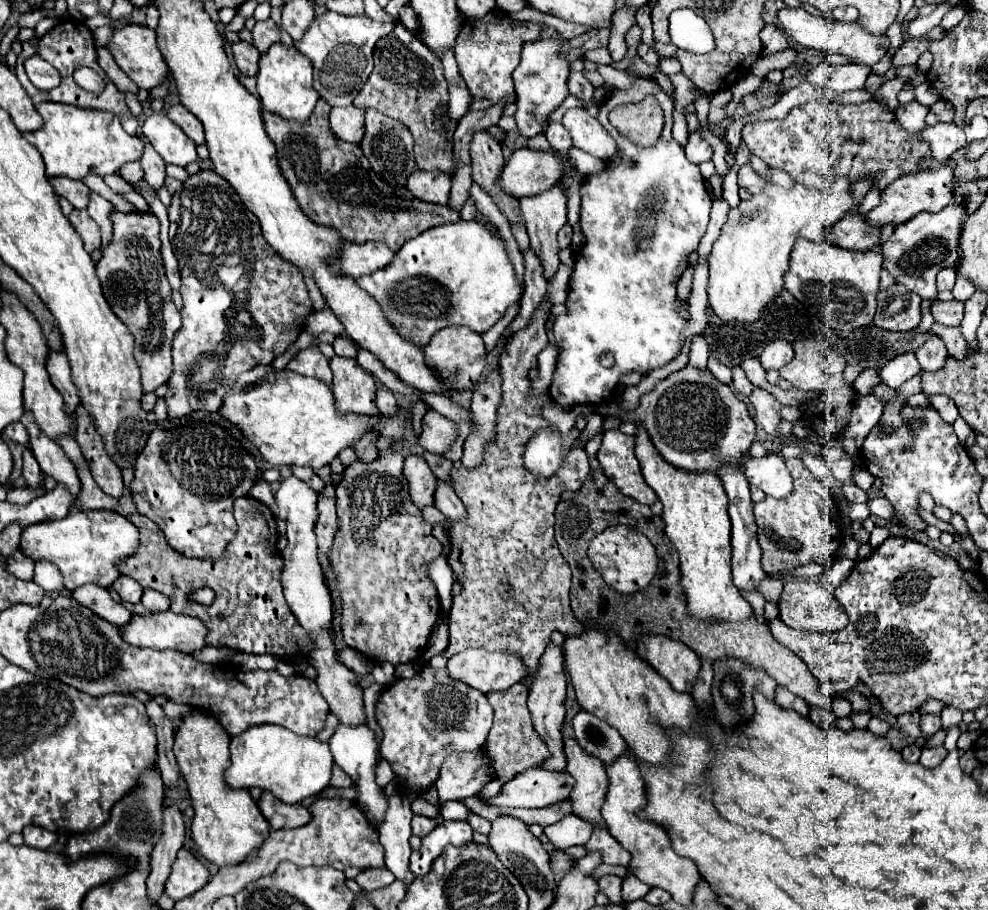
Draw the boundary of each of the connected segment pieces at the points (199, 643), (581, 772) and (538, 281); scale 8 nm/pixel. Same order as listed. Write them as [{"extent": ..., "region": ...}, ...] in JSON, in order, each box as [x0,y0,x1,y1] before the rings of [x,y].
[{"extent":[119,612,205,652],"region":[[[159,612],[159,614],[133,614],[127,626],[119,626],[121,638],[131,644],[131,646],[147,646],[147,648],[157,648],[157,650],[177,650],[177,652],[195,652],[205,648],[205,624],[201,620],[191,618],[191,616],[181,616],[173,612]]]},{"extent":[565,738,609,828],"region":[[[573,738],[565,740],[565,756],[567,772],[575,780],[569,794],[573,814],[593,826],[605,828],[607,824],[601,816],[601,806],[609,788],[605,764],[601,764],[601,760],[593,756],[585,756],[585,752],[581,752],[579,744]]]},{"extent":[503,250,547,340],"region":[[[531,250],[523,252],[523,258],[525,258],[525,292],[521,298],[519,314],[515,316],[515,320],[503,334],[505,340],[527,328],[529,320],[533,318],[533,312],[539,308],[539,304],[543,302],[545,292],[547,292],[547,282],[543,278],[543,268],[541,268],[539,258]]]}]

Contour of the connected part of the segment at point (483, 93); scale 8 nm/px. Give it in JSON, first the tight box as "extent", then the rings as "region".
{"extent":[455,12,541,104],"region":[[[491,12],[485,18],[479,20],[467,20],[455,40],[455,58],[459,72],[473,96],[473,100],[487,98],[493,104],[497,104],[501,98],[507,100],[507,104],[513,104],[513,80],[511,74],[519,66],[521,60],[521,48],[527,42],[537,42],[541,38],[541,24],[535,22],[519,22],[511,20],[505,12]]]}

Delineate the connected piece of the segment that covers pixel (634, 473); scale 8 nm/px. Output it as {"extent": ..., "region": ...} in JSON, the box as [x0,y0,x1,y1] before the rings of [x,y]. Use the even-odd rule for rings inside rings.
{"extent":[597,430,657,506],"region":[[[607,430],[597,452],[597,460],[621,494],[647,506],[657,502],[657,494],[643,480],[639,462],[635,458],[635,436],[627,436],[619,430]]]}

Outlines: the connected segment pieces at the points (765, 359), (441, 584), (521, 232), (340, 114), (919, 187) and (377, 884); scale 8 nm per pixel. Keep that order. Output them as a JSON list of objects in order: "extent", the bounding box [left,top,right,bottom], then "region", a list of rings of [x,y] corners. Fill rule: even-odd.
[{"extent":[759,340,793,370],"region":[[[771,340],[765,344],[759,360],[765,370],[769,370],[769,368],[779,370],[781,366],[785,366],[793,360],[793,346],[787,340]]]},{"extent":[429,556,453,612],"region":[[[439,556],[437,560],[433,560],[433,564],[429,566],[429,576],[435,582],[435,588],[439,592],[443,612],[449,612],[449,608],[451,608],[453,572],[449,572],[449,564],[447,564],[447,558],[445,556]]]},{"extent":[513,222,529,252],"region":[[[523,222],[517,224],[517,226],[513,226],[513,236],[515,236],[517,246],[519,246],[521,252],[529,248],[529,236],[527,236],[527,232],[525,232],[525,224],[523,224]]]},{"extent":[331,106,365,144],"region":[[[355,106],[347,108],[333,108],[331,110],[331,130],[333,134],[351,144],[359,144],[365,130],[365,112],[361,112]]]},{"extent":[867,166,955,228],"region":[[[941,166],[937,170],[927,170],[911,176],[901,176],[891,186],[887,186],[887,190],[883,190],[881,204],[867,214],[867,222],[875,228],[883,228],[887,224],[893,224],[893,228],[897,228],[913,216],[917,216],[919,212],[939,212],[953,200],[953,184],[955,178],[949,166]]]},{"extent":[355,868,395,890],"region":[[[375,868],[375,870],[363,870],[357,874],[355,882],[359,884],[361,890],[377,890],[383,886],[389,886],[395,880],[393,872],[387,868]]]}]

